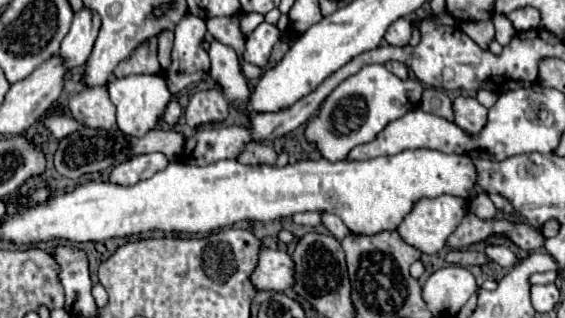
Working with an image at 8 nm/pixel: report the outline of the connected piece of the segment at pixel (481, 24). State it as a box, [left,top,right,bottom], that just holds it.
[462,21,494,49]

